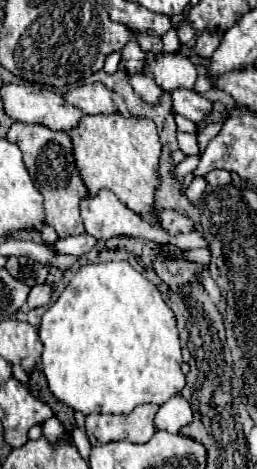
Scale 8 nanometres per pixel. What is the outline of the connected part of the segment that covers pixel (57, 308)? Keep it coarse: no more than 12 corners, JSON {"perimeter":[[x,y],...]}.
{"perimeter":[[126,261],[86,263],[42,315],[74,411],[186,385],[174,313]]}

